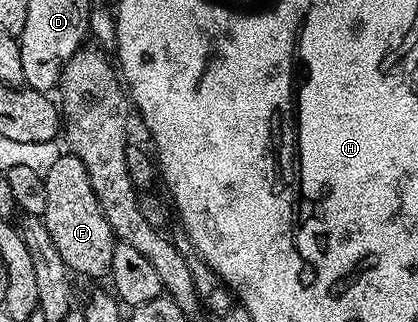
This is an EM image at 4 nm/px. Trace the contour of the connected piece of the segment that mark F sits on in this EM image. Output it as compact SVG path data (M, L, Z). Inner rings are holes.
M62 153L43 177L46 185L46 209L42 218L69 272L76 277L85 275L88 279L111 276L114 249L118 240L112 234L98 205L98 197L94 197L86 165L82 165L76 155Z

